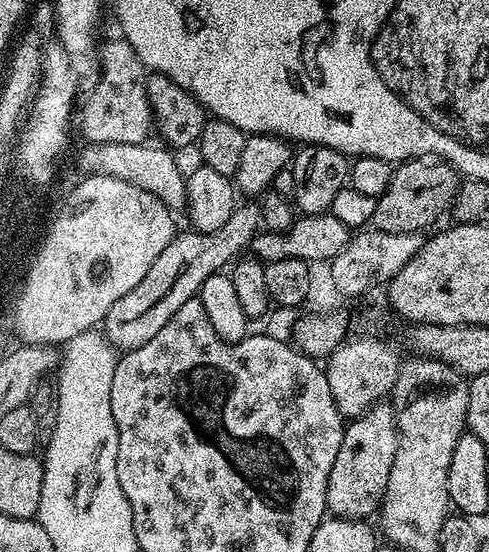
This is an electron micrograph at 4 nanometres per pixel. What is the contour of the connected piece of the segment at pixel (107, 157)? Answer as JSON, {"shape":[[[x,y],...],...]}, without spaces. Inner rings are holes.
{"shape":[[[92,142],[84,145],[84,150],[79,154],[79,166],[84,175],[111,174],[114,178],[125,180],[161,200],[172,212],[179,212],[187,204],[187,180],[185,170],[179,167],[179,162],[174,158],[170,149],[162,145],[152,144],[105,144]]]}

